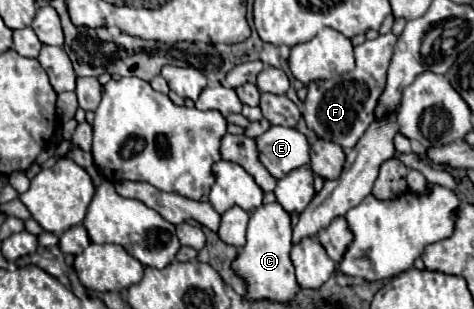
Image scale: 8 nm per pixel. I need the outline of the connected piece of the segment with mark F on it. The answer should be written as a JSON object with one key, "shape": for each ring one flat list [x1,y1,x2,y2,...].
{"shape":[[384,34,376,40,366,40,354,48,356,68,342,76,332,76,328,80,318,80,308,84,308,96,304,100,304,120,318,138,336,142,342,148,352,148,372,124,372,110,376,110,376,98,384,90,384,78,392,60,392,50,396,36]]}

